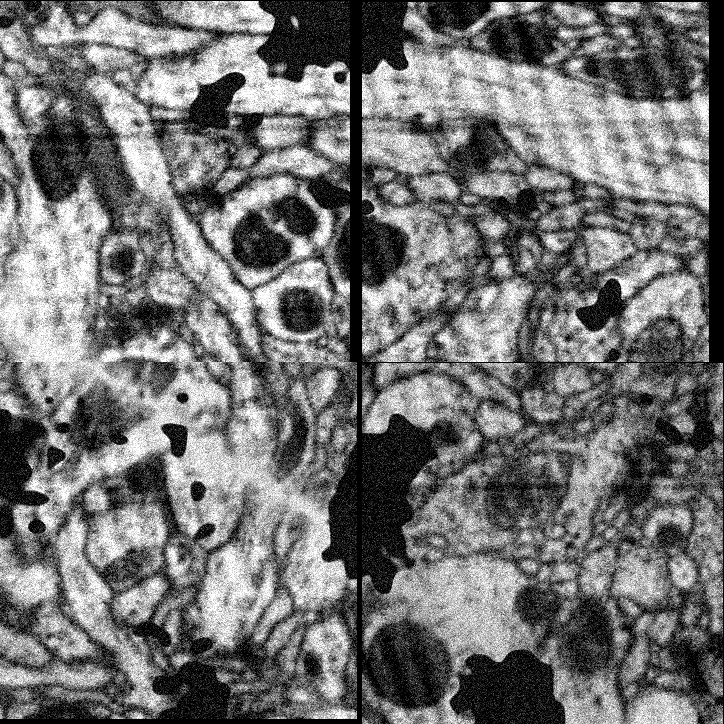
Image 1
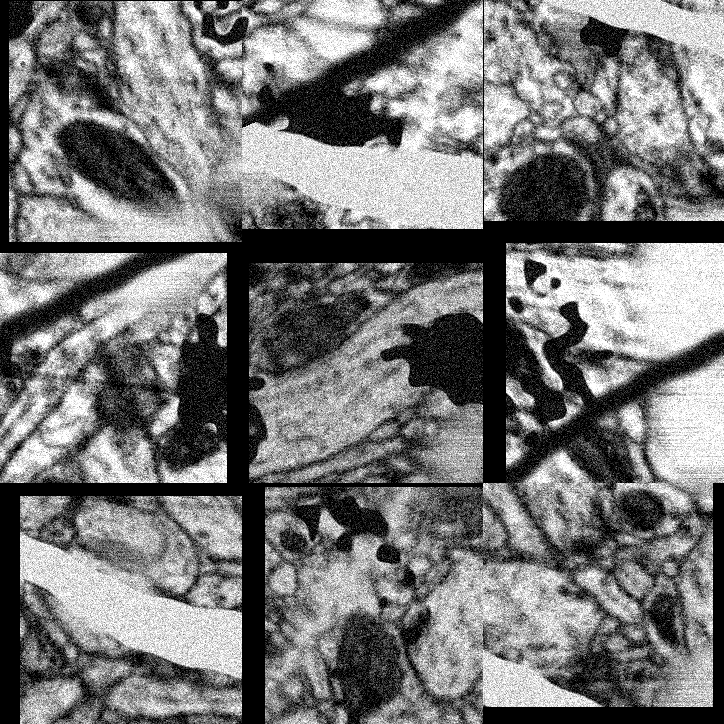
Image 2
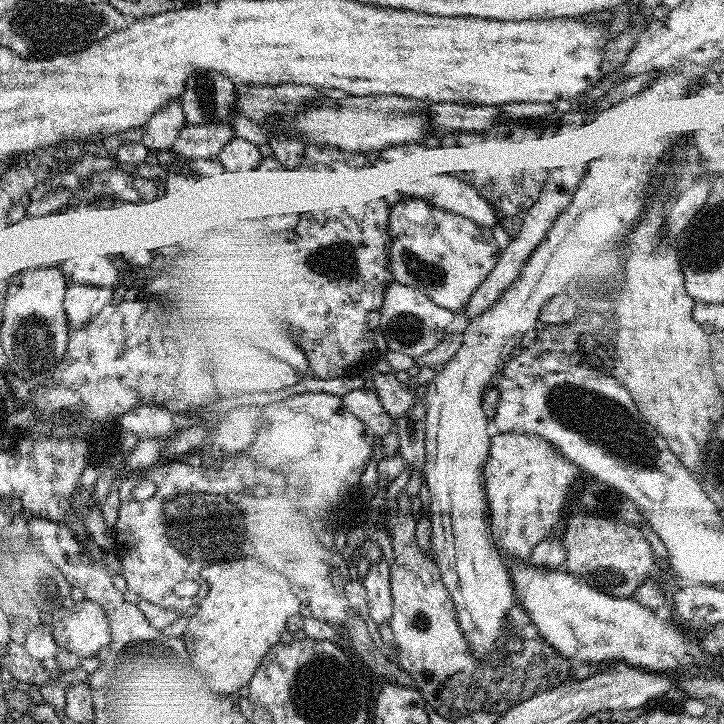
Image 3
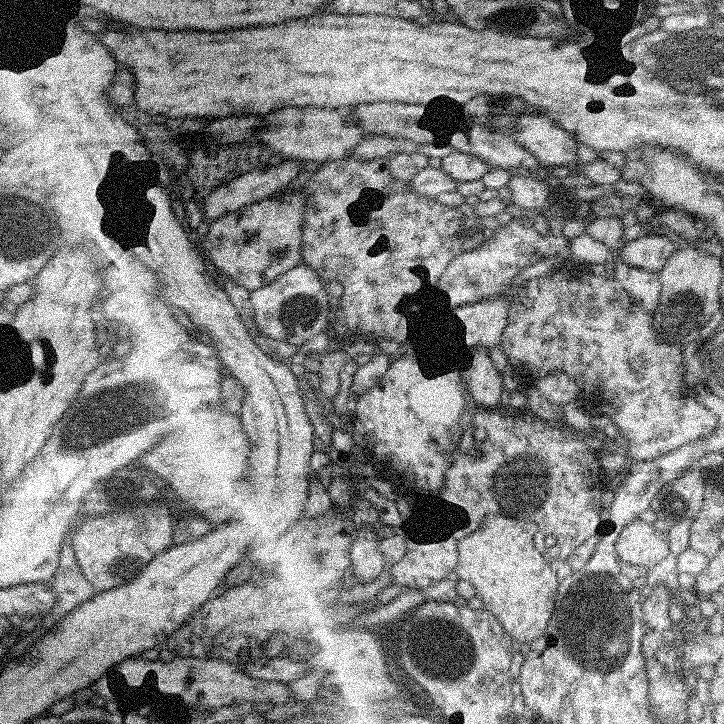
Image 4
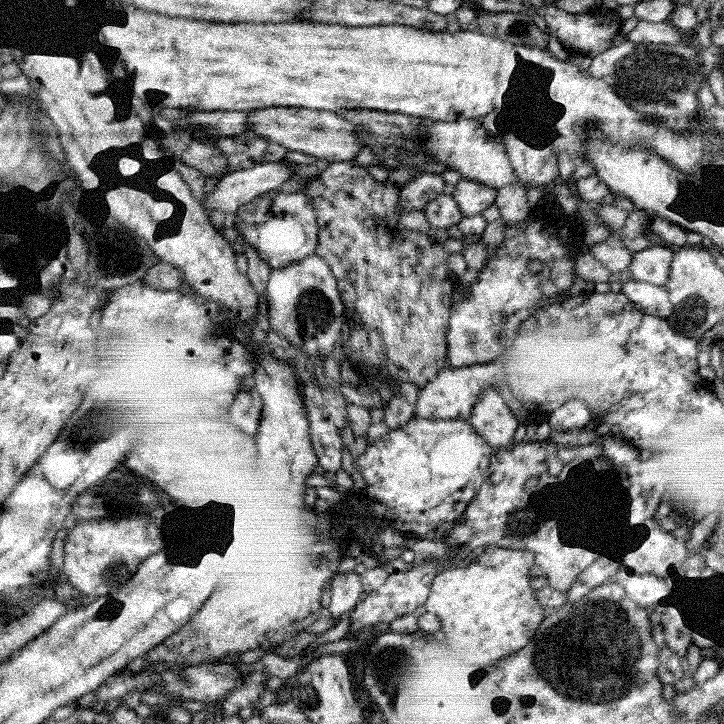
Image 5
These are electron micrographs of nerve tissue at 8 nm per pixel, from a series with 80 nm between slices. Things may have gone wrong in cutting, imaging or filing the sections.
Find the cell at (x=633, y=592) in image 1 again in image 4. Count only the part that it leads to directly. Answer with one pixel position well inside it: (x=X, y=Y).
(x=641, y=544)

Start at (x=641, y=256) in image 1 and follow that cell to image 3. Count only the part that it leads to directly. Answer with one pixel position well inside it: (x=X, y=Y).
(x=80, y=303)

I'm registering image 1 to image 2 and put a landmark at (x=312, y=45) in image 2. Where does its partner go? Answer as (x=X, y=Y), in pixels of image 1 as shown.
(x=640, y=284)

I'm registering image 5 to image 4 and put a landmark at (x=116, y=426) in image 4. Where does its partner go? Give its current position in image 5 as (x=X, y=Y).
(x=112, y=429)

